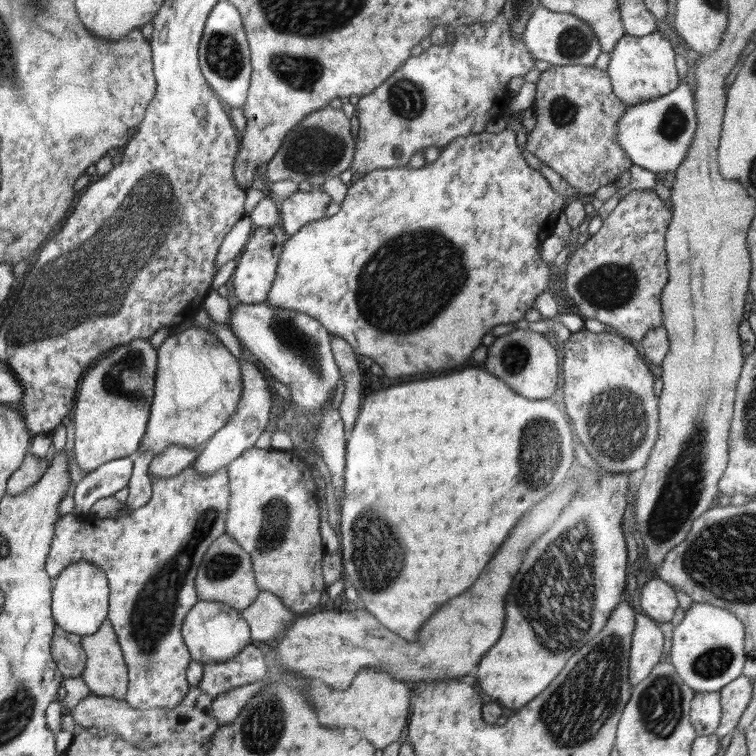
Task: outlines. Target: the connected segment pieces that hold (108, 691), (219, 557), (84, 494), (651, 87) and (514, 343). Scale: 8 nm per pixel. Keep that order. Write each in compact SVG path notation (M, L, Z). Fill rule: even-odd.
M106 619L94 634L83 636L81 645L87 654L87 663L84 672L81 674L81 678L88 685L91 694L124 700L129 683L127 677L128 671L121 646L118 644L118 639L111 622Z
M227 534L220 535L208 547L195 576L195 587L199 601L223 602L240 611L248 608L260 592L250 555Z
M133 457L114 459L86 473L73 487L75 505L72 516L89 516L97 500L126 488L133 471L133 461Z
M658 31L644 37L624 34L609 53L610 62L607 73L614 94L627 106L640 104L645 100L654 100L672 92L678 85L678 71L675 65L675 48Z
M515 329L496 337L492 345L488 346L484 368L489 374L496 375L512 386L516 394L524 398L546 400L552 398L557 385L561 383L557 351L542 333L532 329Z

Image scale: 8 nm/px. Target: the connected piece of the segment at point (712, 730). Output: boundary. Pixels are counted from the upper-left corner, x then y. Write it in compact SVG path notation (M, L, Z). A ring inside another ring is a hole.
M695 692L689 713L690 723L697 736L715 734L722 716L719 692Z

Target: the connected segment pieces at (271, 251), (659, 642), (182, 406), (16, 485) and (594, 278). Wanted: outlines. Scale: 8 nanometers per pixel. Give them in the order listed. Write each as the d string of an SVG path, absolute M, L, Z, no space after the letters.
M280 224L271 227L254 228L250 239L239 254L240 260L238 260L236 270L231 276L234 294L241 303L257 304L266 301L270 287L274 282L274 278L276 278L280 253L284 250L284 244L289 238L290 236L284 233Z
M638 601L634 603L633 609L636 624L629 654L629 683L632 687L642 682L661 662L664 650L664 635L660 624L643 613Z
M191 327L169 335L157 348L153 401L146 432L139 450L160 454L171 444L184 448L202 447L234 414L242 394L242 374L238 359L212 332Z
M29 450L18 470L13 472L8 479L7 493L14 496L29 489L35 482L38 482L42 478L49 463L50 461L46 458L39 459L36 455L30 453Z
M635 190L622 197L616 208L603 220L596 235L581 247L574 250L566 266L566 291L580 310L583 319L596 319L603 322L627 340L641 341L652 329L663 326L660 293L666 286L669 273L667 254L664 250L664 235L672 220L670 205L662 201L651 190Z

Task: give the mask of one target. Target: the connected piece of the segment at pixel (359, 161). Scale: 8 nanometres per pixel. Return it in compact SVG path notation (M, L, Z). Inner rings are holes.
M503 12L492 22L461 24L454 32L454 44L430 46L419 56L411 56L402 68L398 68L380 86L370 94L361 96L354 113L359 120L359 133L355 139L355 153L351 164L351 169L360 177L371 170L407 166L415 152L428 146L442 149L455 138L481 133L493 117L492 107L498 104L503 104L503 107L508 105L508 83L511 78L523 77L535 65L524 36L516 37L512 33L512 26L504 18Z

